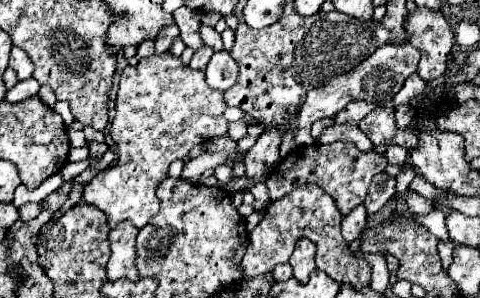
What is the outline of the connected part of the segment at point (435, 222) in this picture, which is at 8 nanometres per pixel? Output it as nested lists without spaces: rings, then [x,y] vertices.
[[[433,208],[426,216],[422,216],[416,219],[416,222],[422,226],[425,226],[429,232],[435,235],[439,240],[445,240],[456,245],[448,235],[448,231],[445,225],[446,216],[441,210]]]

